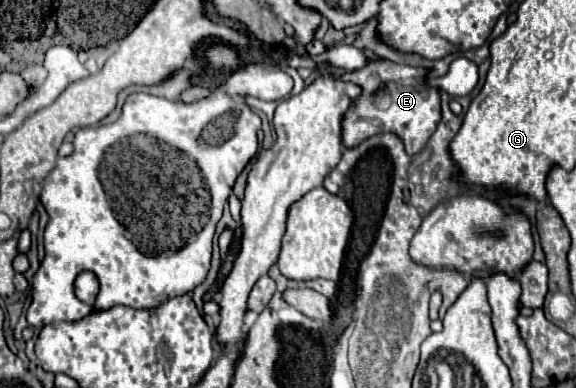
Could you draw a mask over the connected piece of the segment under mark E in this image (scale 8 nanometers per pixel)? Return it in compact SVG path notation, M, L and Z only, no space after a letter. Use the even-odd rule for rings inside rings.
M371 60L365 68L345 74L341 78L351 80L363 88L361 98L351 106L351 110L343 118L343 146L347 148L359 144L371 134L387 130L395 132L403 140L407 154L417 154L433 134L437 122L441 120L437 88L423 86L423 80L427 78L423 68L399 66L385 60Z

